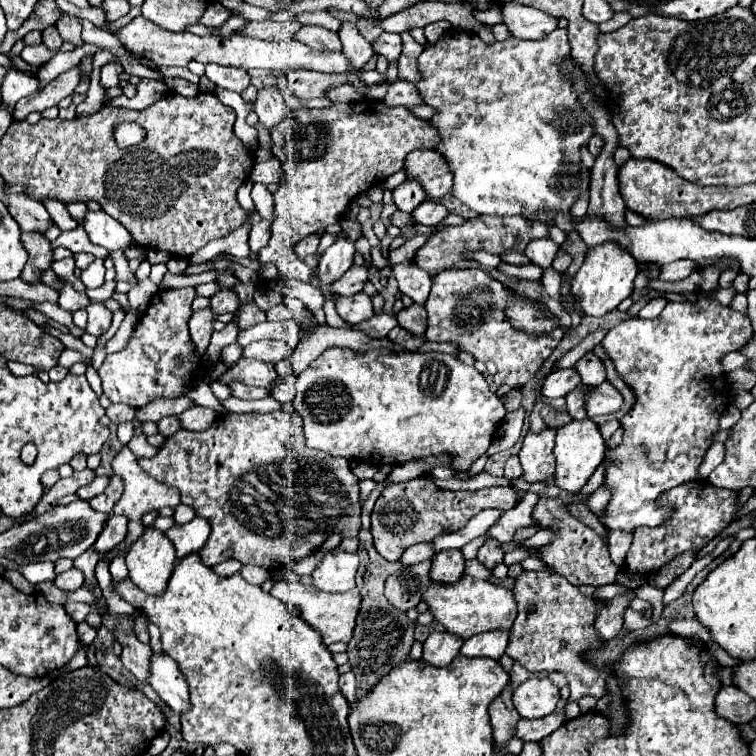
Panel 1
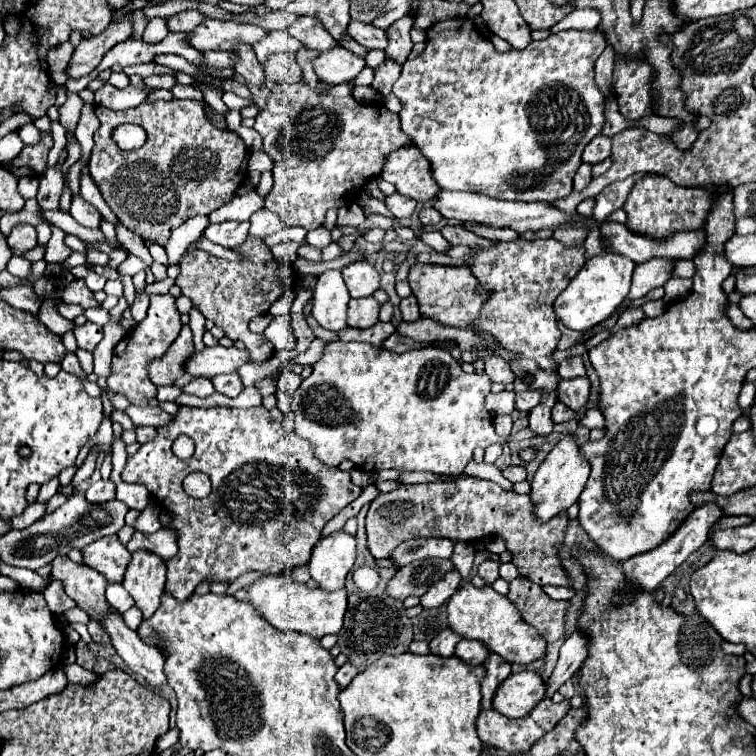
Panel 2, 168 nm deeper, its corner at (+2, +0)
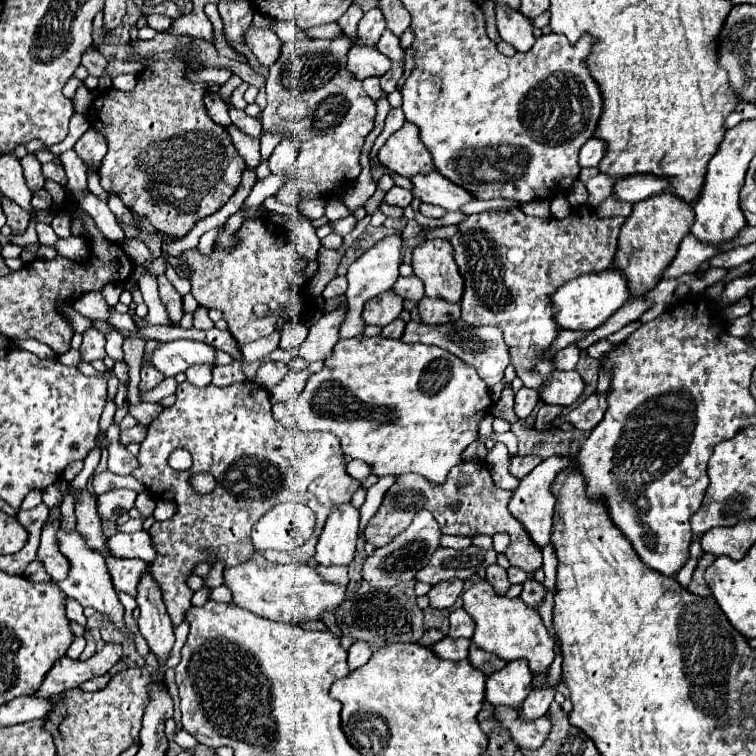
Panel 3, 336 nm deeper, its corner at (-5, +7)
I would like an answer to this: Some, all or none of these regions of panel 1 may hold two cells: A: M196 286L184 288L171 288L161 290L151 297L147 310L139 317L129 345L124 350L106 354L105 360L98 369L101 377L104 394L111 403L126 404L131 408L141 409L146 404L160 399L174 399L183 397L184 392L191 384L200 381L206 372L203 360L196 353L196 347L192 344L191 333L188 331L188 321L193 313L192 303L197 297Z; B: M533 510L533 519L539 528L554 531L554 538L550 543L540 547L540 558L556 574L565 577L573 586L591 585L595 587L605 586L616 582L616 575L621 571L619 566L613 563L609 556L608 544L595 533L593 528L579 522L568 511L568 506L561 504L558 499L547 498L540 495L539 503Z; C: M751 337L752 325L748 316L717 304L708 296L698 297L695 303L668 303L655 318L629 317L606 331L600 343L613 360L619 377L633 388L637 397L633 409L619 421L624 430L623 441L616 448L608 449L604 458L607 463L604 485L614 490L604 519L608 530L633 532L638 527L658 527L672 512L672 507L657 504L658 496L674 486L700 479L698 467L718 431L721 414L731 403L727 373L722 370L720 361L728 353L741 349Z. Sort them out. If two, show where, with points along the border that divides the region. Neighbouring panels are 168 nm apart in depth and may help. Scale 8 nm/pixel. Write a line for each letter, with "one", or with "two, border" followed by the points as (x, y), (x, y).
A: one
B: one
C: one

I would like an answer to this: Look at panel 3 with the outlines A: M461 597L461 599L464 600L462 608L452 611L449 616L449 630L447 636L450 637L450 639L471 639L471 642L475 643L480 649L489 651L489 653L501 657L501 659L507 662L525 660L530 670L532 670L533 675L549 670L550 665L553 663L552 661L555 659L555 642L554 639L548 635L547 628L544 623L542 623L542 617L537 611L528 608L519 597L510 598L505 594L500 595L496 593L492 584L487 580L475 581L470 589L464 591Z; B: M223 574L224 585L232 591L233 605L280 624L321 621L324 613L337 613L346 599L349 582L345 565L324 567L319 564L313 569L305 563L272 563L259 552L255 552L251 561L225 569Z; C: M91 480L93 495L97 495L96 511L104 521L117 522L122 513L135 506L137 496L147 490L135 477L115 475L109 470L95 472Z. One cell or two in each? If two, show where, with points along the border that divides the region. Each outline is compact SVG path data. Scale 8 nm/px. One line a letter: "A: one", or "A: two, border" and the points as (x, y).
A: two, border (460, 608), (474, 622), (474, 632), (471, 640)
B: two, border (315, 569), (328, 582), (344, 584), (346, 586)
C: two, border (139, 493), (132, 488), (117, 487), (100, 493), (97, 496)

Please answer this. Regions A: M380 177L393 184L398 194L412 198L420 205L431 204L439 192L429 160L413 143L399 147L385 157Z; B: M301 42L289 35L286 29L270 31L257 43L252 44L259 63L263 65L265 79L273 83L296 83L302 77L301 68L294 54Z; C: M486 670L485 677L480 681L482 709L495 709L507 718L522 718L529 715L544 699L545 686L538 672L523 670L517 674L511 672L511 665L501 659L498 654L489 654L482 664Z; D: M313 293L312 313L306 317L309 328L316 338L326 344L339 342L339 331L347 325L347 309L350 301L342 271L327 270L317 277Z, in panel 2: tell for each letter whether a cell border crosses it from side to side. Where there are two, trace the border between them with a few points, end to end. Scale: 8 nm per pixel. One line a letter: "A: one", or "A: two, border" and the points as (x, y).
A: one
B: two, border (293, 55), (285, 52), (271, 53), (264, 60), (263, 64)
C: two, border (512, 673), (496, 688), (491, 700), (493, 708)
D: two, border (312, 313), (313, 318), (322, 327), (337, 333)

